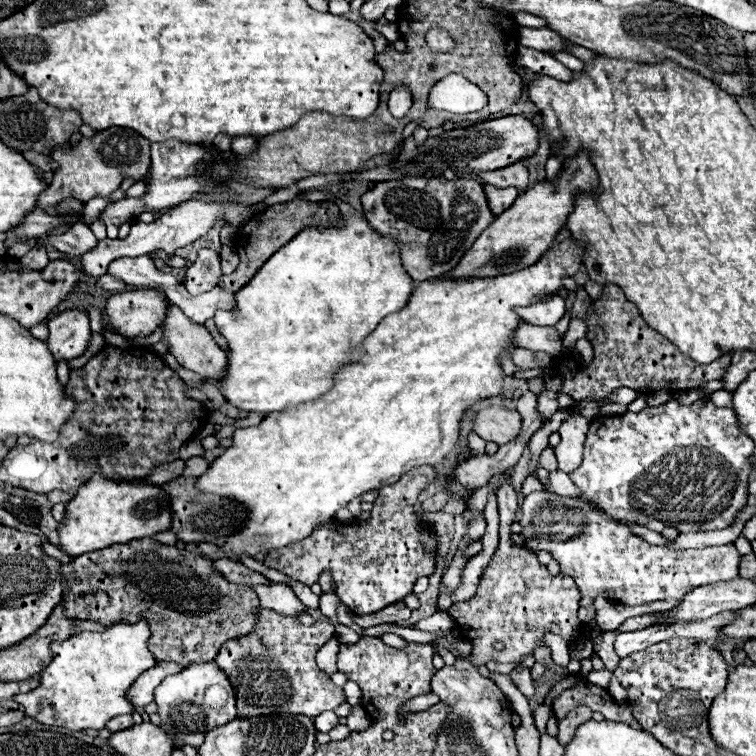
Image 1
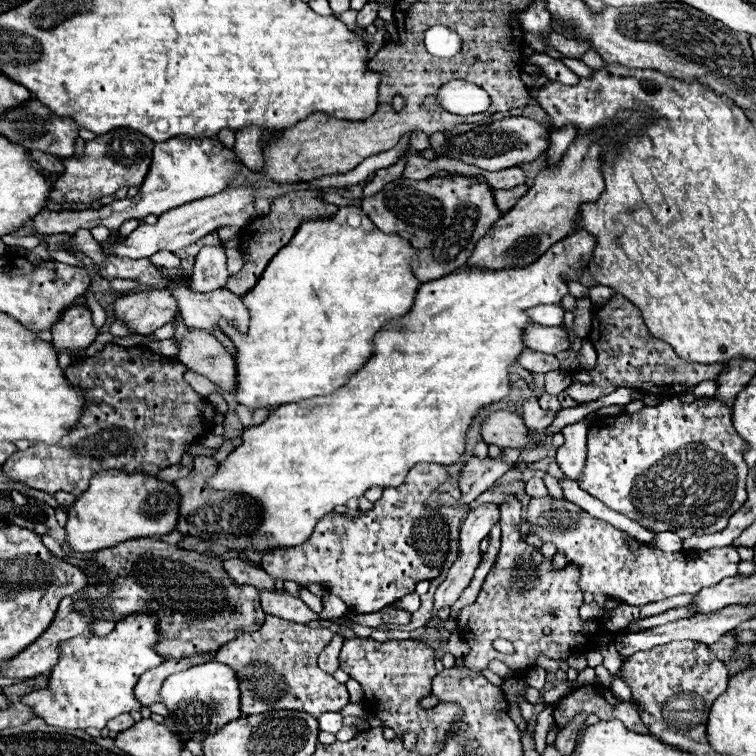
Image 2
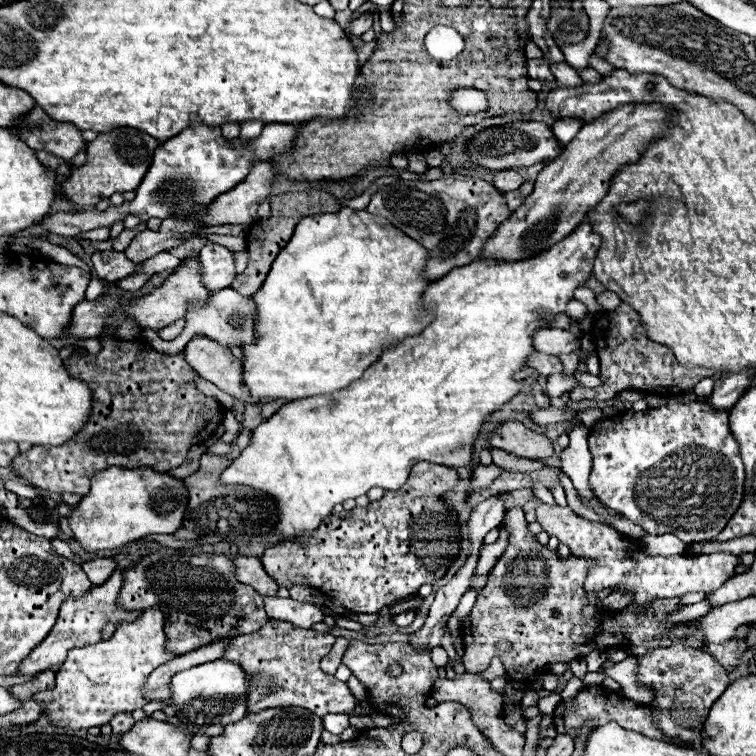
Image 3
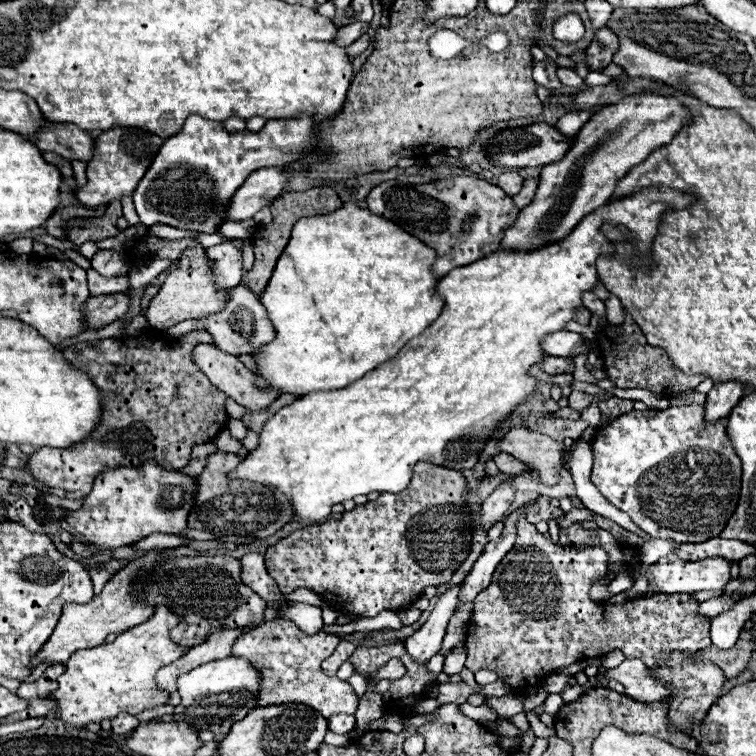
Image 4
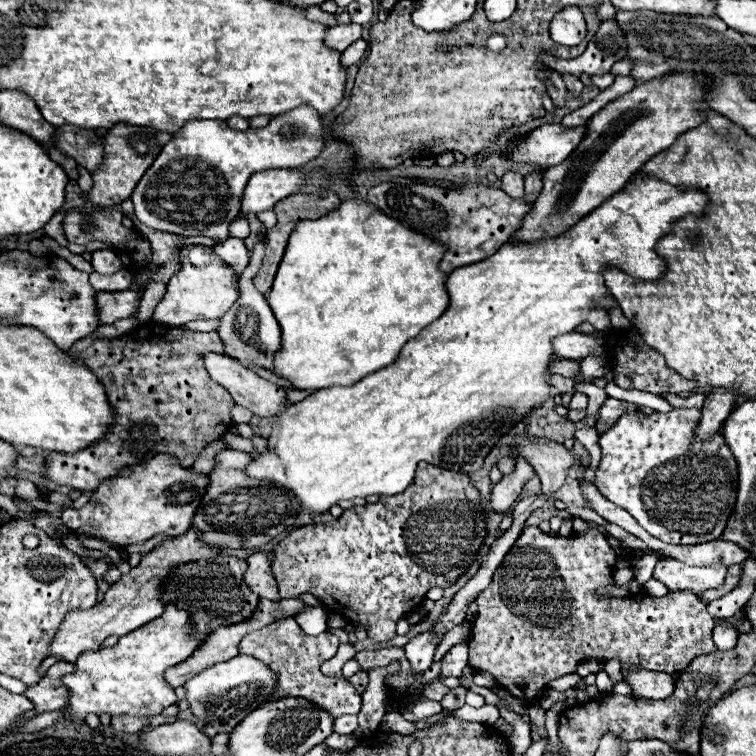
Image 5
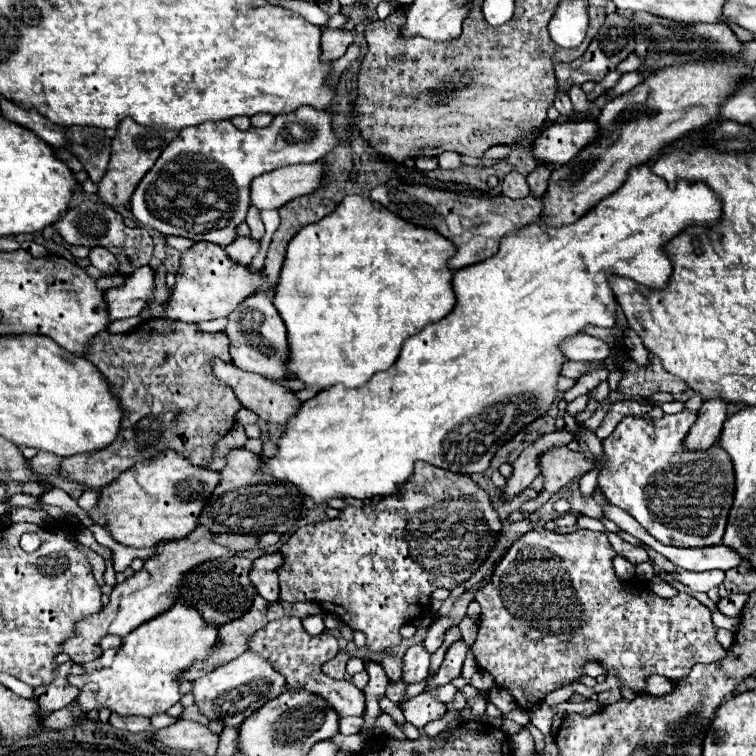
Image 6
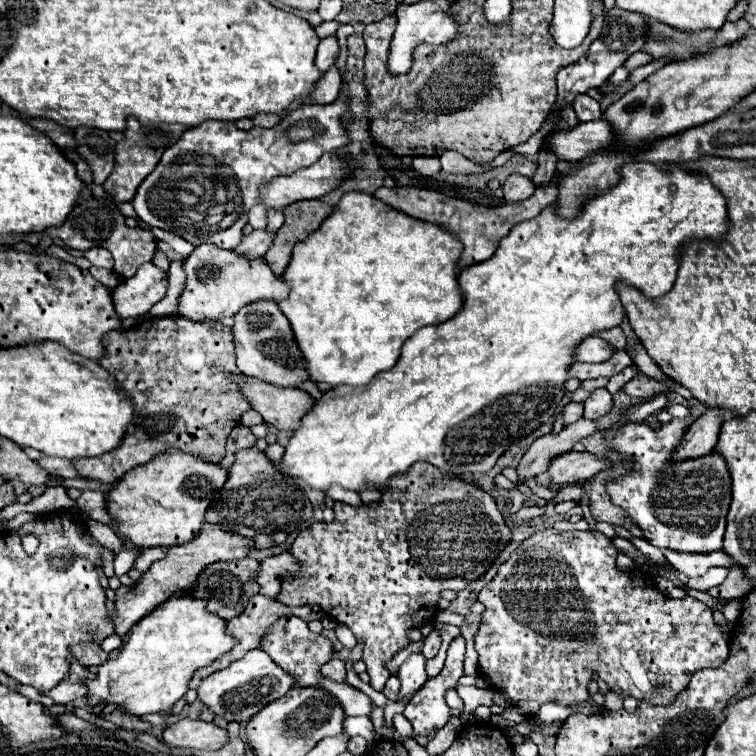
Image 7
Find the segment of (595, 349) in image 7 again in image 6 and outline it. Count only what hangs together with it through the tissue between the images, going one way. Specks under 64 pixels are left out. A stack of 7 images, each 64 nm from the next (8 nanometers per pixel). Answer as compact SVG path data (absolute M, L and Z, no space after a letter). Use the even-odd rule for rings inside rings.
M580 334L562 342L562 352L566 360L574 362L598 362L608 358L610 346L604 340L598 340L588 334Z

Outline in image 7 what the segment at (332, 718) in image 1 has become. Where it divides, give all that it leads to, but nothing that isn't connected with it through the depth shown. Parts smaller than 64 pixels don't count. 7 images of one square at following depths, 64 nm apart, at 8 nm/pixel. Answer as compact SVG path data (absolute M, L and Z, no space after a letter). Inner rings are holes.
M348 716L344 720L344 732L350 736L362 736L368 744L380 742L380 734L376 734L370 716Z

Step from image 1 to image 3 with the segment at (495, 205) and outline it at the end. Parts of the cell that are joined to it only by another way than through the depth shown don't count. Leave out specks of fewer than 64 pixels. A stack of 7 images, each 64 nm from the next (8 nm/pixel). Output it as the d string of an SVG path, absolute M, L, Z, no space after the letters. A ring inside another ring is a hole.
M524 182L516 192L508 192L508 194L504 194L504 198L506 198L506 204L512 208L512 210L516 210L516 208L520 208L520 204L524 204L524 200L528 198L528 194L532 192L532 188L534 188L534 182Z

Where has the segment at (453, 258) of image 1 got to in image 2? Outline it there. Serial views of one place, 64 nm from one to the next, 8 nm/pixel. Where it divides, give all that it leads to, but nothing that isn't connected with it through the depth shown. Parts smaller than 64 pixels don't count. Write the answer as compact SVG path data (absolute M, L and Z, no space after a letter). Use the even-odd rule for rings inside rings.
M468 176L410 180L400 178L386 184L378 194L362 202L362 210L386 234L398 234L418 248L418 260L412 270L420 282L438 280L464 266L478 240L502 218L492 188L486 182Z

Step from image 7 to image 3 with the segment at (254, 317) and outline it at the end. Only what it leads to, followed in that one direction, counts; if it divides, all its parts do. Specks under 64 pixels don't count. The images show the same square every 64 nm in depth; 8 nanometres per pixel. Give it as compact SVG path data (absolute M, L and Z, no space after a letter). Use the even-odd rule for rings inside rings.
M224 288L220 292L214 292L210 296L210 302L208 306L204 308L192 308L186 316L186 328L182 330L182 334L174 340L162 340L155 330L144 330L142 336L145 340L148 340L156 350L164 352L164 354L176 354L176 352L182 352L184 344L188 344L188 340L192 336L196 336L198 332L200 334L206 334L208 338L216 340L218 344L226 346L226 348L232 348L232 346L238 346L238 348L244 348L246 344L256 344L256 302L252 302L250 296L242 296L240 292L232 290L232 288Z

